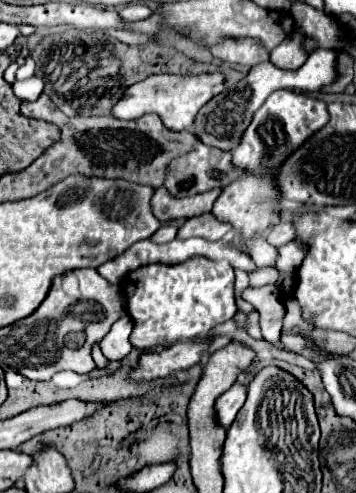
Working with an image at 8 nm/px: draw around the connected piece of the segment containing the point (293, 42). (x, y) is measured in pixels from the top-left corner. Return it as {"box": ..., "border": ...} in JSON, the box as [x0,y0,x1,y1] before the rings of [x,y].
{"box":[270,31,308,71],"border":[[[300,31],[290,33],[276,49],[270,51],[272,65],[276,65],[278,69],[288,69],[288,71],[300,69],[300,65],[304,65],[304,61],[308,59],[302,47],[302,41],[304,41],[304,33]]]}

